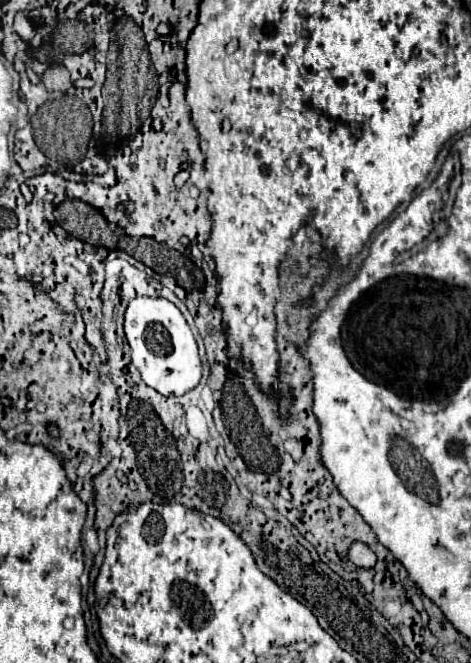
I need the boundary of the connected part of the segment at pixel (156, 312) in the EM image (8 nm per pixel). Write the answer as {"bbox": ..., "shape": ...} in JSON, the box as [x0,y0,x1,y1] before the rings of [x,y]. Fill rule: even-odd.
{"bbox":[125,296,203,396],"shape":[[[149,296],[133,298],[125,310],[125,336],[131,346],[131,362],[141,372],[141,380],[147,386],[155,388],[159,394],[181,396],[199,384],[203,368],[201,368],[199,352],[197,352],[197,342],[193,338],[193,332],[187,324],[185,316],[181,314],[181,310],[167,298],[149,298]]]}

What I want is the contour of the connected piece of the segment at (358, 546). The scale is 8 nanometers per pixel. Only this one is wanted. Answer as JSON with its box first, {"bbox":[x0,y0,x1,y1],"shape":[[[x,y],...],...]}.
{"bbox":[349,542,377,568],"shape":[[[353,542],[349,546],[349,560],[359,568],[373,568],[377,562],[377,556],[373,554],[373,550],[367,544]]]}

